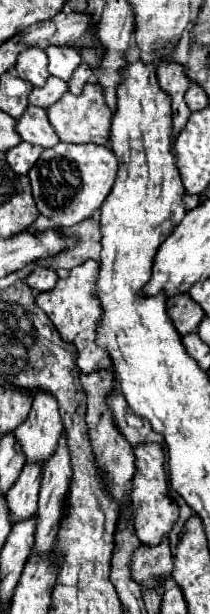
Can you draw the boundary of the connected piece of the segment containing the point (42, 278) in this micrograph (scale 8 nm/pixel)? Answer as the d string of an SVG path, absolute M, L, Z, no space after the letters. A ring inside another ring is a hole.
M85 261L83 265L71 269L69 277L61 279L61 281L57 281L57 273L53 269L45 269L45 267L37 267L25 279L25 283L35 293L39 293L37 305L47 313L47 317L51 319L51 323L59 331L61 339L75 345L77 369L81 373L101 371L101 369L107 369L111 365L111 359L107 357L107 349L103 349L95 343L97 327L101 323L101 317L103 317L103 307L99 305L99 297L97 297L97 275L99 275L99 265L95 261ZM43 291L47 291L47 293L43 293Z

